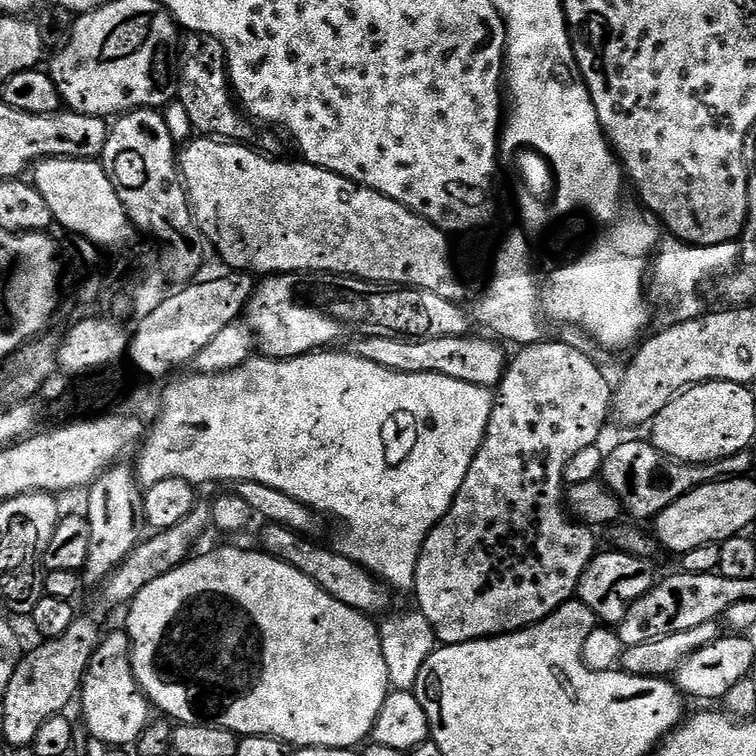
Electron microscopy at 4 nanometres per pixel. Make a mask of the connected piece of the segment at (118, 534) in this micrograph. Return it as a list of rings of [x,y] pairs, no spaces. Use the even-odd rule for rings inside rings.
[[[124,467],[109,468],[90,485],[86,492],[88,495],[86,519],[90,526],[90,554],[86,558],[82,572],[87,583],[89,580],[96,586],[103,585],[104,581],[111,576],[112,571],[135,550],[142,536],[141,525],[138,523],[138,513],[142,508],[142,488],[133,469]]]

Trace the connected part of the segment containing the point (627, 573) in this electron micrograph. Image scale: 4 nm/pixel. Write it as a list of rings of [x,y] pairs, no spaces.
[[[600,550],[592,557],[576,588],[576,596],[583,604],[590,606],[592,616],[600,619],[597,621],[608,626],[618,626],[622,618],[626,618],[626,610],[630,610],[630,606],[657,583],[658,575],[652,569],[651,559],[631,556],[629,552],[611,551]]]

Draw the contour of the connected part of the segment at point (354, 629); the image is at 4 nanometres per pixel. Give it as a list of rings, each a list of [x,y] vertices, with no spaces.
[[[220,548],[217,552],[206,553],[205,556],[193,555],[176,568],[172,568],[170,574],[154,578],[154,582],[150,582],[130,601],[126,631],[132,643],[132,665],[138,678],[138,686],[144,691],[153,709],[161,708],[165,712],[161,712],[165,717],[182,724],[203,722],[235,732],[239,737],[272,736],[276,740],[284,741],[285,745],[296,744],[297,749],[355,749],[356,744],[363,745],[371,737],[372,727],[378,718],[378,710],[382,710],[382,702],[386,702],[390,691],[386,658],[382,658],[379,627],[375,623],[371,624],[368,621],[371,619],[365,613],[338,602],[316,581],[294,570],[294,566],[266,555],[263,550],[255,551],[247,552],[244,548]]]

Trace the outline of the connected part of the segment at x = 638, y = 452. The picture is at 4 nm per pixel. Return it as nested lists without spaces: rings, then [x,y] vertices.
[[[624,438],[613,453],[605,455],[602,479],[616,496],[621,509],[633,516],[633,521],[651,521],[659,516],[666,506],[678,498],[690,494],[696,488],[713,484],[719,480],[734,480],[749,475],[752,468],[751,451],[745,450],[733,456],[723,456],[721,460],[711,460],[708,464],[691,464],[662,454],[647,439],[630,440]]]

